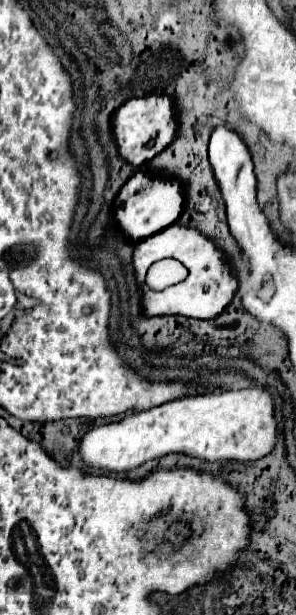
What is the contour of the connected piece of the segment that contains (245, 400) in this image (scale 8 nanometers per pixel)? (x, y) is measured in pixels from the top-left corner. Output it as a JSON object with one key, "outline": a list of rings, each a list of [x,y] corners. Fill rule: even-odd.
{"outline":[[[229,390],[221,394],[171,400],[161,406],[129,414],[119,422],[95,426],[81,438],[77,454],[85,466],[113,474],[125,474],[171,452],[195,456],[205,462],[247,462],[263,458],[269,450],[273,450],[275,428],[273,400],[267,390]]]}

